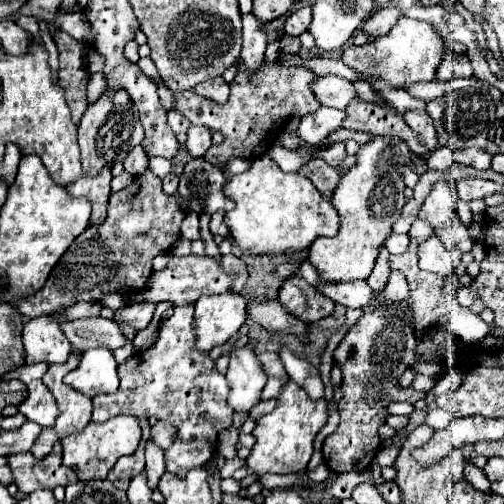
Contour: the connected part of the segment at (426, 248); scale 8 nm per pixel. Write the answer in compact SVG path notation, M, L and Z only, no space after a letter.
M430 236L418 246L418 256L420 256L420 268L436 272L444 278L452 274L456 264L460 262L460 250L458 248L446 248L440 238Z

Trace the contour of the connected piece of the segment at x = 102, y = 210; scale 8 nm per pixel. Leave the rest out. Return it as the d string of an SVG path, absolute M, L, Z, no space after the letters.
M102 168L100 174L90 176L90 174L82 174L76 182L68 184L66 190L72 196L86 196L92 202L92 216L90 216L90 224L98 226L104 222L106 218L106 204L110 198L110 168Z

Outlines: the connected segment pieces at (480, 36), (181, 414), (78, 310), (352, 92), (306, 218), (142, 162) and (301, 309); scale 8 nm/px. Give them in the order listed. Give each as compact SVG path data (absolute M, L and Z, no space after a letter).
M458 2L454 7L457 13L465 20L466 26L474 32L479 44L483 47L487 47L484 30L481 24L474 20L473 14L466 10L466 8L464 8L460 2Z
M176 306L174 314L160 324L156 344L118 366L120 388L114 394L98 394L92 398L92 422L106 422L116 414L170 420L170 424L178 428L178 436L166 450L166 470L178 476L184 476L190 468L206 464L214 456L218 432L232 426L234 414L228 406L230 386L226 376L216 370L216 362L208 352L196 350L194 332L194 306Z
M100 302L94 304L74 304L72 308L68 308L68 318L84 318L84 316L98 316L102 310Z
M322 76L314 80L314 94L322 106L344 110L354 98L358 98L354 82L340 76Z
M270 156L256 158L248 172L232 176L224 184L224 194L236 202L236 208L226 212L224 222L246 254L300 252L318 236L336 236L340 228L336 208L316 190L312 180L300 172L282 172Z
M134 146L134 150L130 150L124 160L124 170L130 172L132 176L136 176L136 174L142 174L146 168L148 168L148 156L146 156L144 148Z
M288 278L278 294L278 300L286 306L288 312L298 316L304 322L316 322L334 312L334 302L324 298L314 286L308 286L304 278Z

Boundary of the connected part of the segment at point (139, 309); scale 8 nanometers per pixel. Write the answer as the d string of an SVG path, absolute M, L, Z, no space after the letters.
M156 302L132 304L132 306L124 306L124 308L116 310L114 320L116 322L128 322L136 330L142 330L142 328L146 328L150 324L150 320L154 316L154 310L156 310Z

